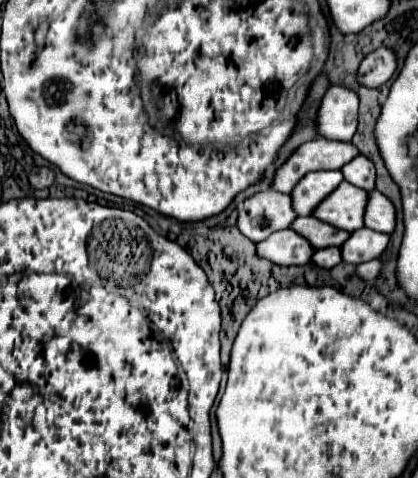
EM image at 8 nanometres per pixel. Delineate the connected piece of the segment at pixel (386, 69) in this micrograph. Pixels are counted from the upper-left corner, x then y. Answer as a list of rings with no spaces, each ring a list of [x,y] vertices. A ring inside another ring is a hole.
[[[376,49],[364,57],[358,69],[358,83],[362,87],[380,87],[396,71],[396,57],[390,49]]]

